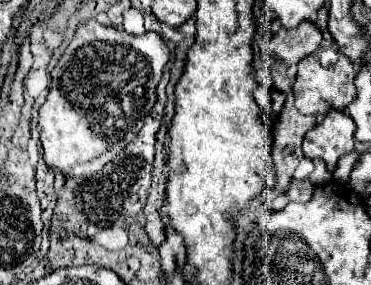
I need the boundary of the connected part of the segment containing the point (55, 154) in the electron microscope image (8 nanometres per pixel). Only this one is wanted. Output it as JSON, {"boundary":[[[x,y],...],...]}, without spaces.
{"boundary":[[[96,19],[82,21],[64,55],[52,69],[52,87],[46,103],[40,107],[40,141],[46,163],[62,171],[62,175],[86,177],[114,159],[136,137],[146,115],[150,115],[156,103],[156,85],[160,83],[162,67],[168,57],[170,53],[160,33],[146,31],[142,35],[130,35],[122,29],[102,25]]]}

